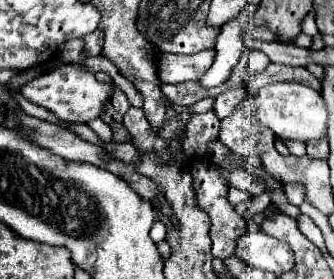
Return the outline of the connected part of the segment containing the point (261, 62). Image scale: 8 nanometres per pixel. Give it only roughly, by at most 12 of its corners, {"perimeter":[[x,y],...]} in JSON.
{"perimeter":[[250,51],[248,65],[254,73],[264,71],[270,59],[262,51]]}

